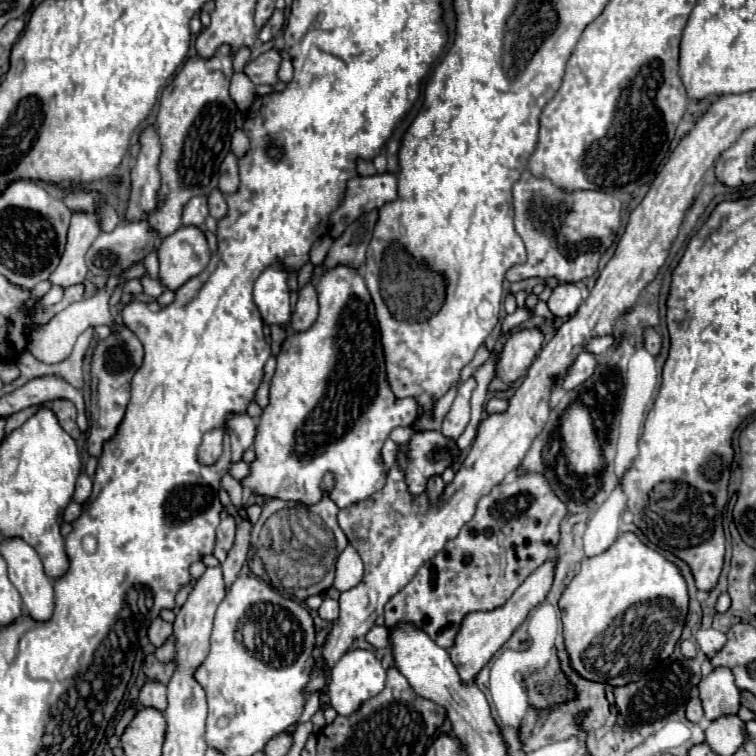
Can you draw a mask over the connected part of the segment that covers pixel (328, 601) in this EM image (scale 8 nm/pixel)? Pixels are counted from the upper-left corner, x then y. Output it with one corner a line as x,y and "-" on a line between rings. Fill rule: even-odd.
324,598
322,606
318,608
318,614
320,614
320,618
324,618
328,622
334,622
338,618
338,602
332,600
332,598

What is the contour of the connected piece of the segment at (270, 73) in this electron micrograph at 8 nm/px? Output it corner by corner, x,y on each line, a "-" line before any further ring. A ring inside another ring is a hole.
272,48
264,54
260,54
256,60
248,62
244,72
248,74
248,78
254,82
254,84
278,84
280,78
278,78
278,68
280,68
280,62
282,62
282,56
280,56
280,50
278,48

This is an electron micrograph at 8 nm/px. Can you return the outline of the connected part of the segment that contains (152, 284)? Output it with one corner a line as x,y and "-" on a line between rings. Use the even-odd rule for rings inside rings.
144,276
144,278
142,278
142,286
144,286
144,292
146,292
146,294
150,294
150,296
154,296
154,298
158,298
158,296
166,290
166,286
164,286
162,282
152,280
152,278
148,278
148,276

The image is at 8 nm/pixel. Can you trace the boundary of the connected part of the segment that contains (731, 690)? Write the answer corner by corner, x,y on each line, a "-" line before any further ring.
714,668
700,682
700,700
704,704
706,718
718,720
720,716
738,714
740,710
740,690
734,684
732,672
724,668

